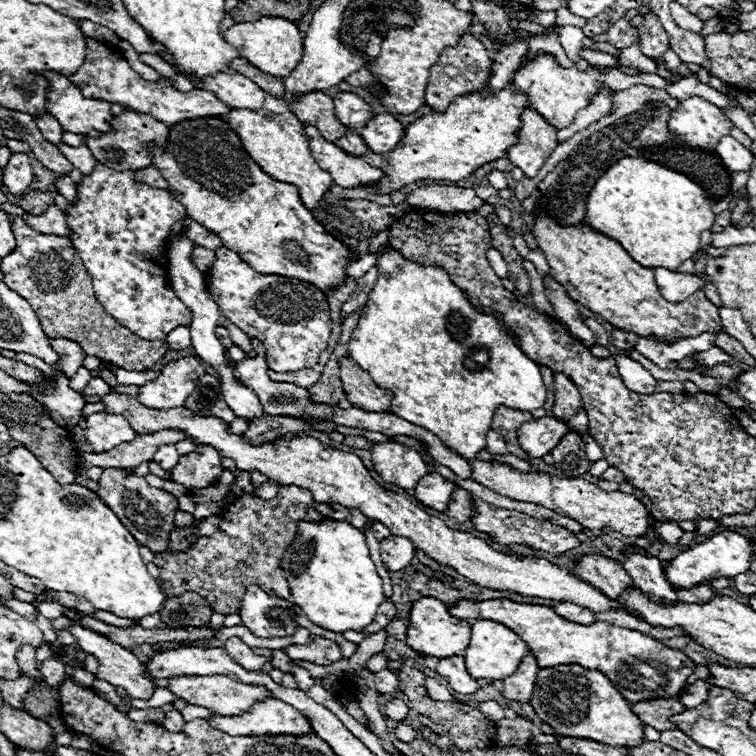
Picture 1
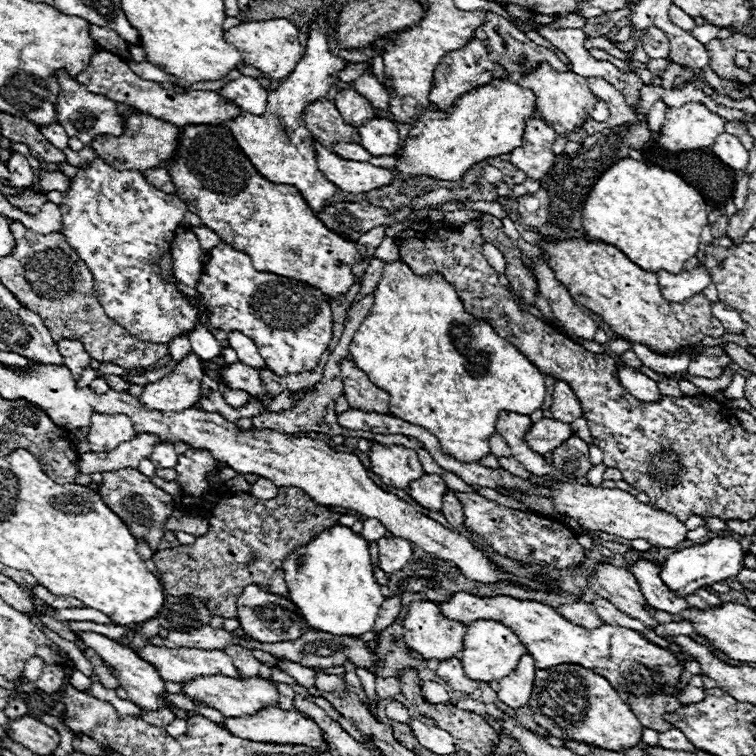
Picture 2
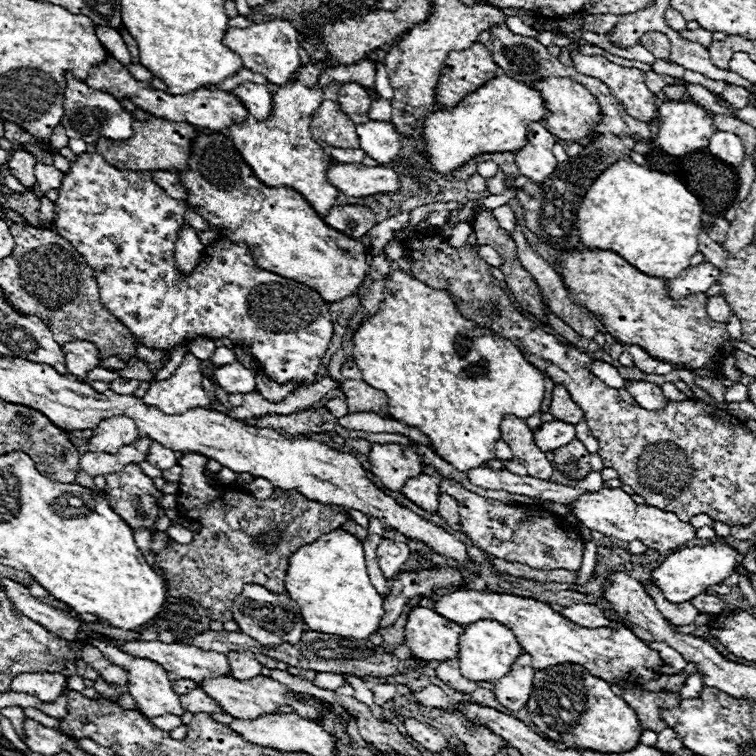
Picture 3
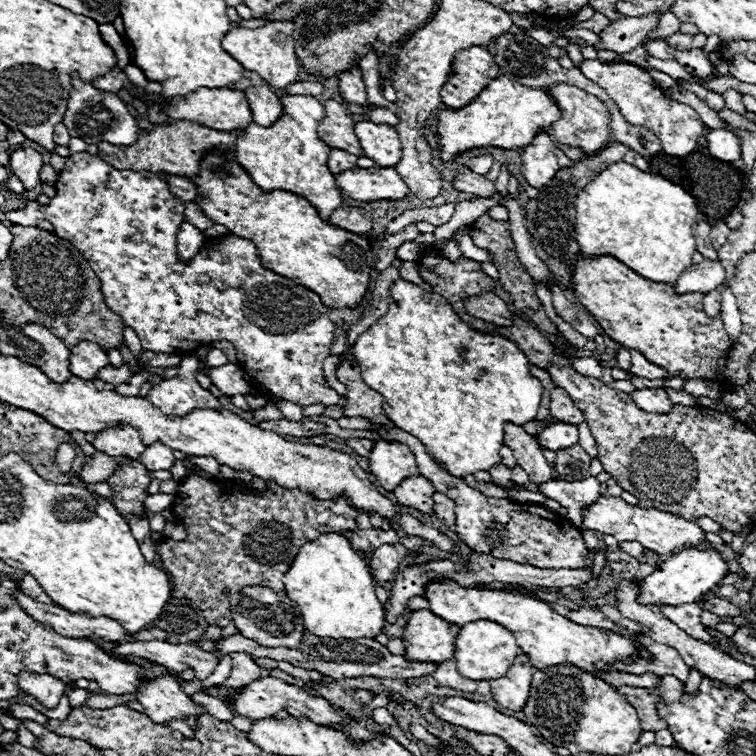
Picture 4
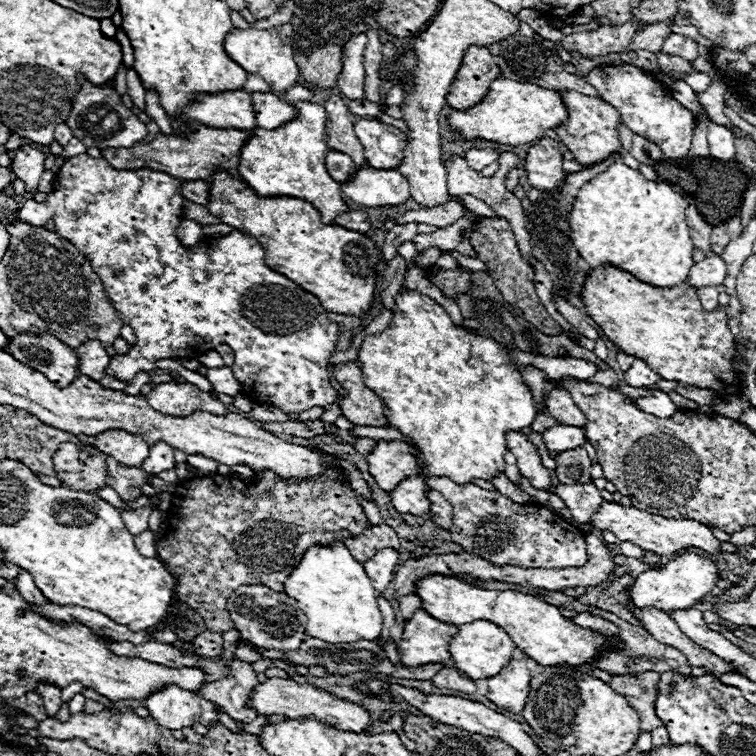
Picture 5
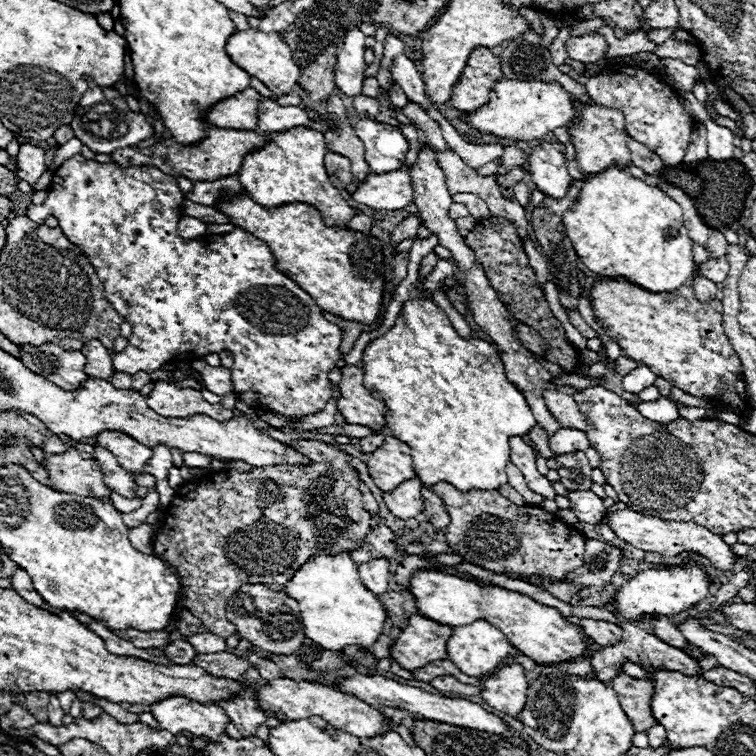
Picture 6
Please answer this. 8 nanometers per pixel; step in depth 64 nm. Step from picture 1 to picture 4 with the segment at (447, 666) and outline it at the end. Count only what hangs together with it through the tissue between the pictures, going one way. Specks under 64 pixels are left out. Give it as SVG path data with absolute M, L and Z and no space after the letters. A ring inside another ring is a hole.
M446 660L446 662L438 664L438 668L432 676L440 686L448 686L448 688L462 690L462 692L476 692L476 682L460 676L454 660Z

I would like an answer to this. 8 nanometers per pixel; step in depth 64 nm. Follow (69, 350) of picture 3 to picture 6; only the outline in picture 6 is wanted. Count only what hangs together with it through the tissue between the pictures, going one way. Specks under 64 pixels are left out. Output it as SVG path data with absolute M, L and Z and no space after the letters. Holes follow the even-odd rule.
M90 340L84 348L82 348L82 354L86 354L86 368L84 372L90 376L90 378L110 378L114 374L114 366L112 366L112 354L110 350L98 342L98 340Z

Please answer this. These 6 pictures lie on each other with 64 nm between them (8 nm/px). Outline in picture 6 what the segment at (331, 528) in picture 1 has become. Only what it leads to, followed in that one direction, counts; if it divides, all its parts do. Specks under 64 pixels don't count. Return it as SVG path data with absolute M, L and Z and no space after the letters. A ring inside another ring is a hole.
M346 552L336 556L312 556L300 570L296 570L282 592L290 594L290 598L300 604L306 638L324 650L340 652L346 646L368 650L384 632L386 612L380 600L362 586L358 566Z

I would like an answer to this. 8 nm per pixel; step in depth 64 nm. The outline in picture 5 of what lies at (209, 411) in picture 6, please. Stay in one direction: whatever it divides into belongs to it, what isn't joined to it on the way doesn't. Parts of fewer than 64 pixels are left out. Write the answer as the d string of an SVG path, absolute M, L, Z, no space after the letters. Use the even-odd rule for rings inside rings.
M162 382L156 384L154 390L146 396L148 404L168 416L190 416L190 412L202 410L218 416L226 416L228 408L218 400L212 400L208 394L200 392L194 384L176 384Z

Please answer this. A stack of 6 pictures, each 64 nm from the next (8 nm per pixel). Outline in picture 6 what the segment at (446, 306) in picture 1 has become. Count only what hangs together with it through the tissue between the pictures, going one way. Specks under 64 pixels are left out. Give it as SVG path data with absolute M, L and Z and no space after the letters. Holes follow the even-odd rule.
M410 300L404 304L396 324L366 346L362 366L364 386L386 406L386 426L390 434L414 450L414 472L424 486L432 488L434 482L450 482L458 490L484 492L508 484L508 440L528 434L536 426L536 420L524 396L506 380L500 354L490 342L460 338L448 316L436 304L430 300Z

